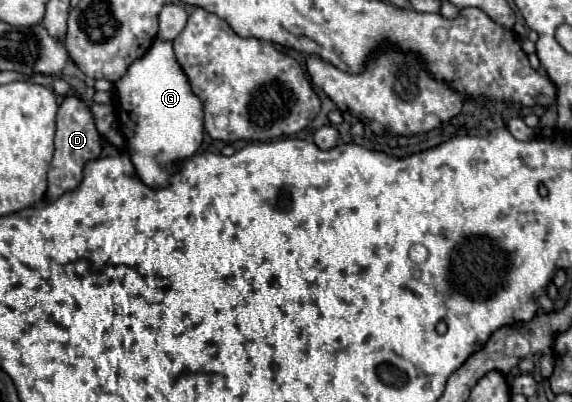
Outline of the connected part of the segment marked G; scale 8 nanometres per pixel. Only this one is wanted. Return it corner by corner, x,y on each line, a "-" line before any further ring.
155,40
149,52
141,60
135,60
129,66
127,74
119,82
115,82
115,86
117,98
121,102
117,116
121,134
127,140
125,150
129,150
137,174
151,188
165,186
177,162
193,156
203,142
203,106
191,92
189,80
175,60
173,44

